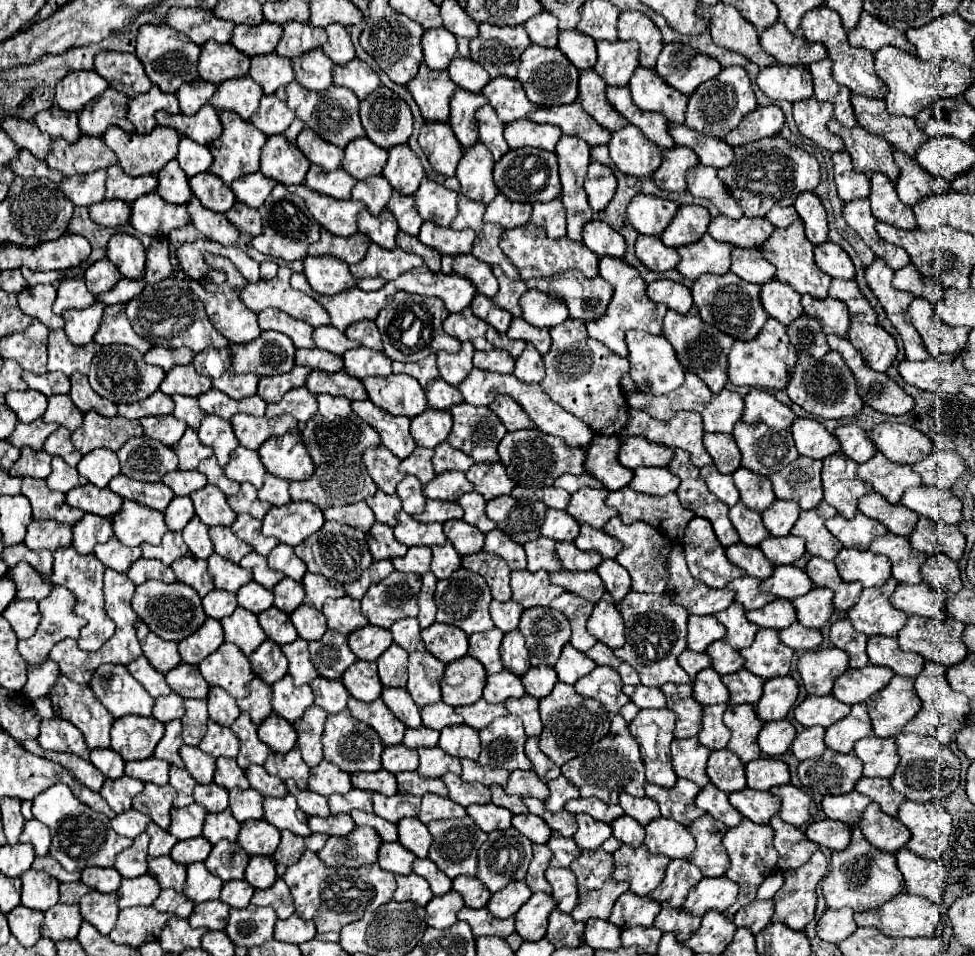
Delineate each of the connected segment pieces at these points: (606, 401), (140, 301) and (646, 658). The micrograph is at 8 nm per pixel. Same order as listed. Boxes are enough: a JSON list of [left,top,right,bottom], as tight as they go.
[[539,319,629,435],[125,277,229,353],[615,591,689,687]]

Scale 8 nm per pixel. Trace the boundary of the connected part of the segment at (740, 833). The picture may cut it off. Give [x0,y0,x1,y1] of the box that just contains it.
[723,819,777,915]

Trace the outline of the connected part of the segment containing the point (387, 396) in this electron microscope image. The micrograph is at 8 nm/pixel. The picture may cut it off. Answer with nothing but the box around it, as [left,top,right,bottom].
[363,375,427,417]

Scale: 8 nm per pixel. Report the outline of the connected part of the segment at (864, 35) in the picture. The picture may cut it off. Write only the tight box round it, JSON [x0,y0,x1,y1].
[847,11,915,53]

